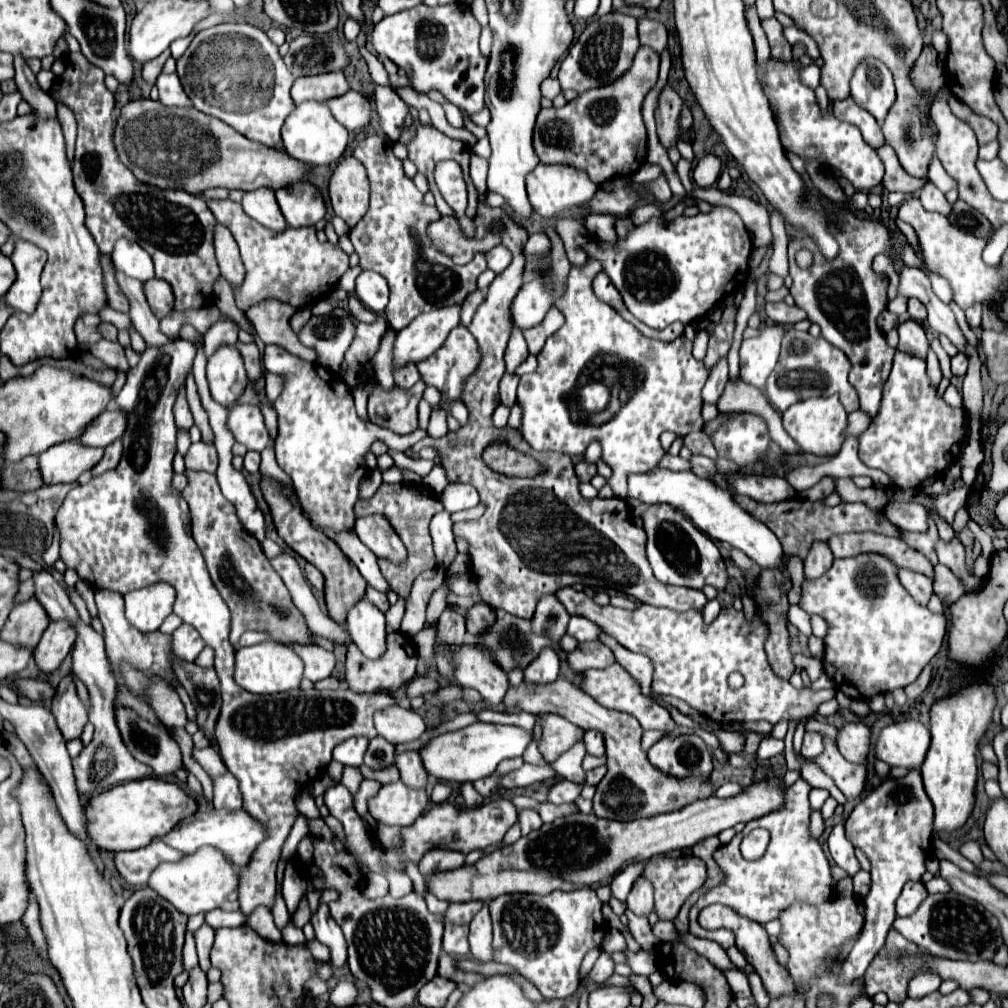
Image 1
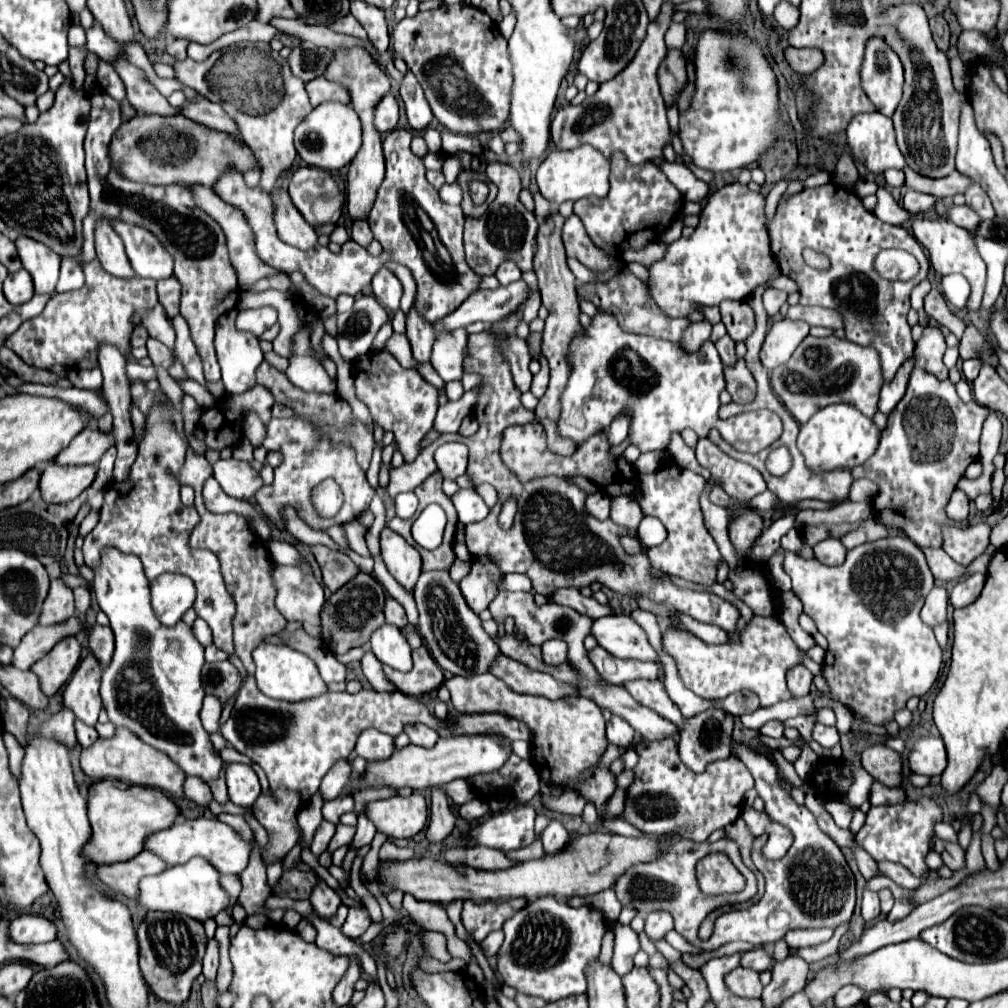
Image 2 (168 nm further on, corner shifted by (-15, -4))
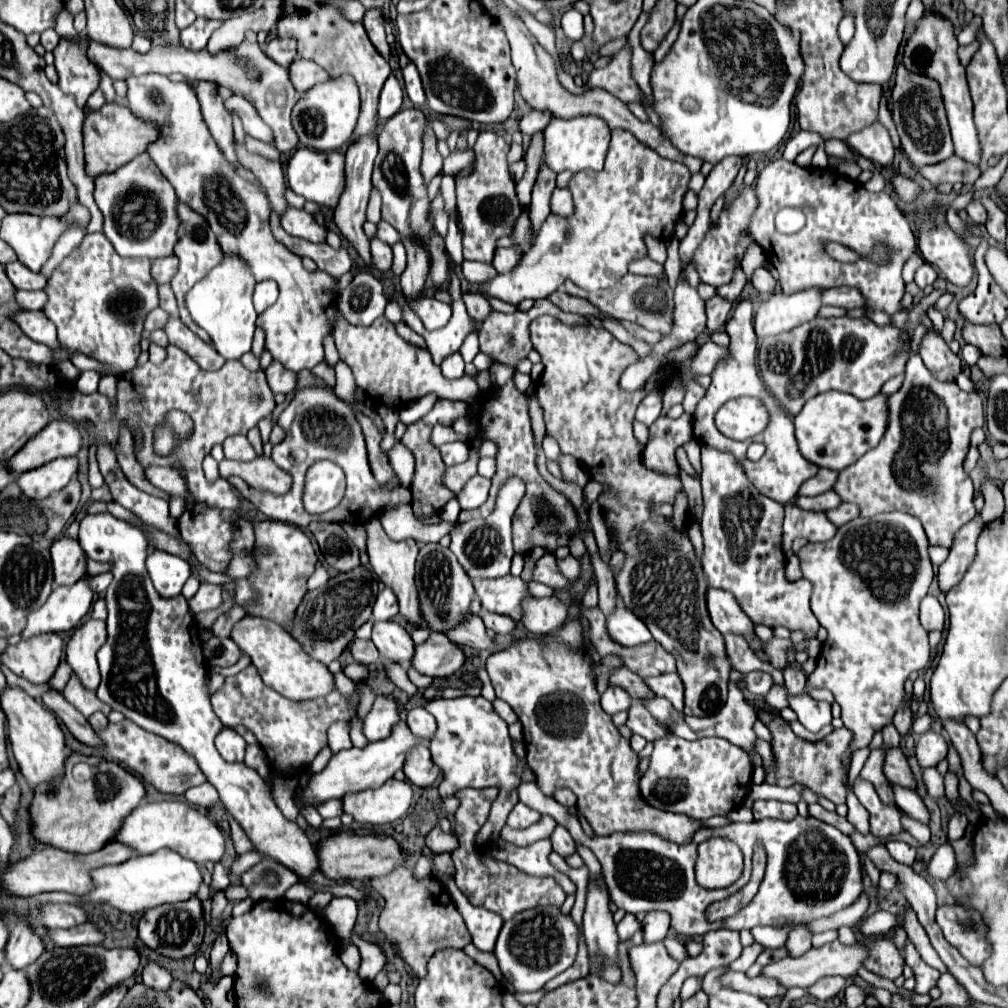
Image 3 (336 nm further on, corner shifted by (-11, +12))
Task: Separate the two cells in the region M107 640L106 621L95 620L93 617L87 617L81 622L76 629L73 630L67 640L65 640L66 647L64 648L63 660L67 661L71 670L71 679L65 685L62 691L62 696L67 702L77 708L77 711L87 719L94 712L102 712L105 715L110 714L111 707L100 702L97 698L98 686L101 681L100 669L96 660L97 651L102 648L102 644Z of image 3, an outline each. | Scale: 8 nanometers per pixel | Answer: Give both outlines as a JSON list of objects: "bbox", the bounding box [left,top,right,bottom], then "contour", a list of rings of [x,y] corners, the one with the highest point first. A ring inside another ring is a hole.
[{"bbox":[63,617,106,692],"contour":[[[93,617],[85,618],[65,640],[63,660],[69,664],[72,675],[90,692],[98,691],[101,676],[96,654],[106,640],[106,621]]]},{"bbox":[62,675,112,719],"contour":[[[72,675],[71,679],[65,685],[62,696],[65,697],[67,702],[70,702],[72,706],[77,708],[77,711],[85,719],[89,718],[94,712],[100,711],[108,715],[112,711],[111,707],[107,707],[107,704],[98,700],[97,692],[90,692],[86,688],[83,688],[75,675]]]}]

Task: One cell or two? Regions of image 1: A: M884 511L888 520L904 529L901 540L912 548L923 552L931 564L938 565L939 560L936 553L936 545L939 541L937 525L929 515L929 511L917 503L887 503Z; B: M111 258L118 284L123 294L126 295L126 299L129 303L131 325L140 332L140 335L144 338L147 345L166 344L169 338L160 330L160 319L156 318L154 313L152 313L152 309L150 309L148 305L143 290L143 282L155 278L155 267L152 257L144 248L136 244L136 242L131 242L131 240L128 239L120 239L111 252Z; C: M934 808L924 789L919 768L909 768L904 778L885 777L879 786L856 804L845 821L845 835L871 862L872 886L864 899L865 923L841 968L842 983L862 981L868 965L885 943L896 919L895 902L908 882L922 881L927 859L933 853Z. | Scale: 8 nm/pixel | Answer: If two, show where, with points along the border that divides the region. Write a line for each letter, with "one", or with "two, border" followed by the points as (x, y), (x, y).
A: two, border (928, 514), (926, 519), (927, 528), (924, 531), (906, 532)
B: two, border (115, 271), (138, 279), (142, 283)
C: one

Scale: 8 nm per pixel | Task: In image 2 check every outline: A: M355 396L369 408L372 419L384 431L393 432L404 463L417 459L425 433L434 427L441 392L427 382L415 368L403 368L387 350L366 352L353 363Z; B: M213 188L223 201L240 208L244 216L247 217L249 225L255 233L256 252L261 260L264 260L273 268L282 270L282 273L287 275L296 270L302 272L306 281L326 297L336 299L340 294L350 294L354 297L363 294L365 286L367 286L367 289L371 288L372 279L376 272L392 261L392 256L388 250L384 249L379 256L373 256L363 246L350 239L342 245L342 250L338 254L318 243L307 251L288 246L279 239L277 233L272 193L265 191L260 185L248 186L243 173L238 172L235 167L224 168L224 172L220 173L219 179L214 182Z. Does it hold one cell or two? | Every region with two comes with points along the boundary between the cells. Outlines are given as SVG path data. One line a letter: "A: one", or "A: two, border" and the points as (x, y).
A: one
B: one

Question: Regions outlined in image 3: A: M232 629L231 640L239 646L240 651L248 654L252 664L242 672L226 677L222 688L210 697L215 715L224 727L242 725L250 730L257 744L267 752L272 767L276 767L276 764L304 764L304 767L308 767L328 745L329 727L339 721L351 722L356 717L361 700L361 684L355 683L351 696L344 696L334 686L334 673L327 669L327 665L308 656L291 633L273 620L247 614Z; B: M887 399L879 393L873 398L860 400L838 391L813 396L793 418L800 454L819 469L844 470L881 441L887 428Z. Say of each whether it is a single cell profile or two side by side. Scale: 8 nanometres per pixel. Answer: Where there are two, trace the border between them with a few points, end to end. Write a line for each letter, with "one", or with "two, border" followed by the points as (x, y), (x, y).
A: two, border (252, 662), (265, 684), (291, 699), (316, 698), (325, 695), (335, 688)
B: one

